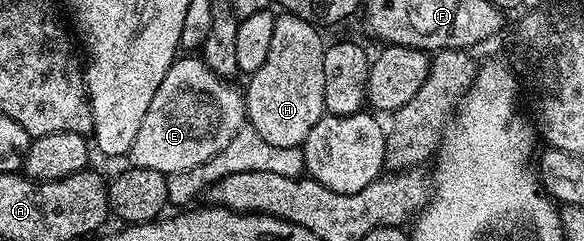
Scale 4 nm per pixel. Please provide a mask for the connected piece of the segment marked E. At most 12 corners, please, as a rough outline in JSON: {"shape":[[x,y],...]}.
{"shape":[[197,56],[167,68],[127,158],[199,168],[247,126],[245,96]]}

